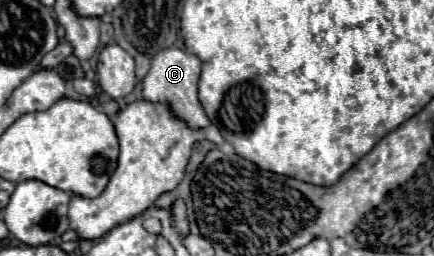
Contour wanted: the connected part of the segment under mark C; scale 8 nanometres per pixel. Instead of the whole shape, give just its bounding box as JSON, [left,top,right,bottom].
[143,48,211,130]

